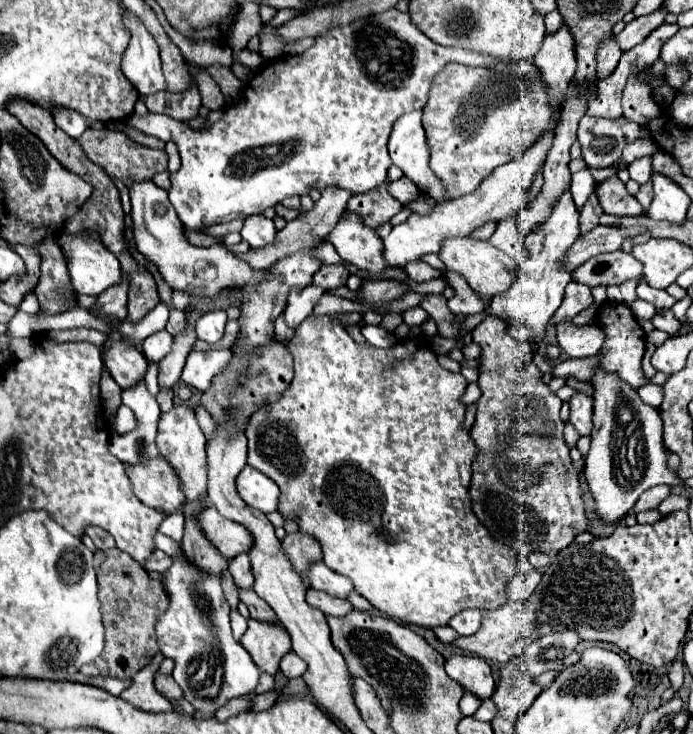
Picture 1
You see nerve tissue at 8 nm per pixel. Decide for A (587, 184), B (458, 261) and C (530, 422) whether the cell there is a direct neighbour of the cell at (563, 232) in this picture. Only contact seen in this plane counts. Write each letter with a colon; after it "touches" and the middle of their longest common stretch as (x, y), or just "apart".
A: touches (573, 199)
B: touches (511, 284)
C: touches (490, 316)

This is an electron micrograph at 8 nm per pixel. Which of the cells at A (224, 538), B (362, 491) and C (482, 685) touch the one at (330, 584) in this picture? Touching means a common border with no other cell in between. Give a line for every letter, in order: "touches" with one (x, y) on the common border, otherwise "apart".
A: apart
B: touches (339, 573)
C: apart

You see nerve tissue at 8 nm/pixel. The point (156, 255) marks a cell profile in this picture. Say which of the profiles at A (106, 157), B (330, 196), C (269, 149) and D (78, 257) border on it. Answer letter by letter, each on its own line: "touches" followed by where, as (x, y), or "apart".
A: touches (139, 181)
B: touches (249, 264)
C: touches (175, 212)
D: apart

